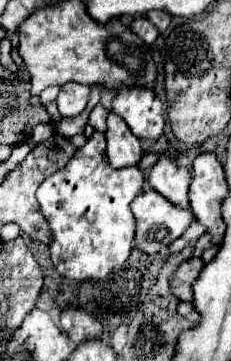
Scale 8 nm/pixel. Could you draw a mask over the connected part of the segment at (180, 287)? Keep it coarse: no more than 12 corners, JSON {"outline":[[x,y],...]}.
{"outline":[[201,258],[179,264],[171,292],[181,302],[193,300],[191,284],[203,266]]}

